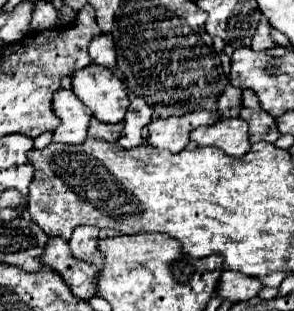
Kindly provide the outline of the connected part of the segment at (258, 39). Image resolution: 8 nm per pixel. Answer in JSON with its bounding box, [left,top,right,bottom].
[251,17,275,51]

